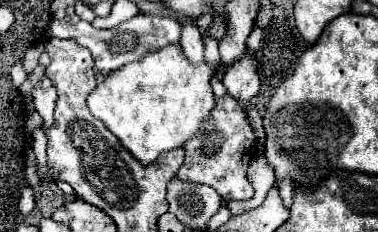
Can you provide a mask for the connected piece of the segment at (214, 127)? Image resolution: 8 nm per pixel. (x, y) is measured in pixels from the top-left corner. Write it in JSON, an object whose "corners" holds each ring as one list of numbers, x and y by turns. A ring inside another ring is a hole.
{"corners":[[225,94,221,100,217,100,211,112,211,126,207,126,205,130,205,134,185,144,185,162,175,176,179,180,207,184,215,188,223,200,249,200,253,196,253,188,247,182,245,172,249,168,255,136,247,122,245,110]]}

